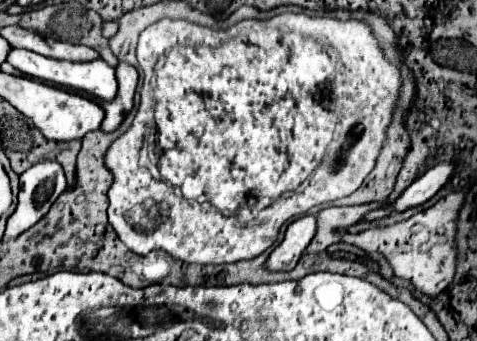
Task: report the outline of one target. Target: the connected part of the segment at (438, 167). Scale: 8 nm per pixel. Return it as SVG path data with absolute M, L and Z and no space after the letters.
M442 161L430 167L424 175L420 175L410 187L402 191L402 195L396 199L392 209L400 213L400 211L406 211L410 207L422 205L428 199L432 199L446 185L446 181L450 179L450 173L454 173L454 165L456 163L452 161Z

